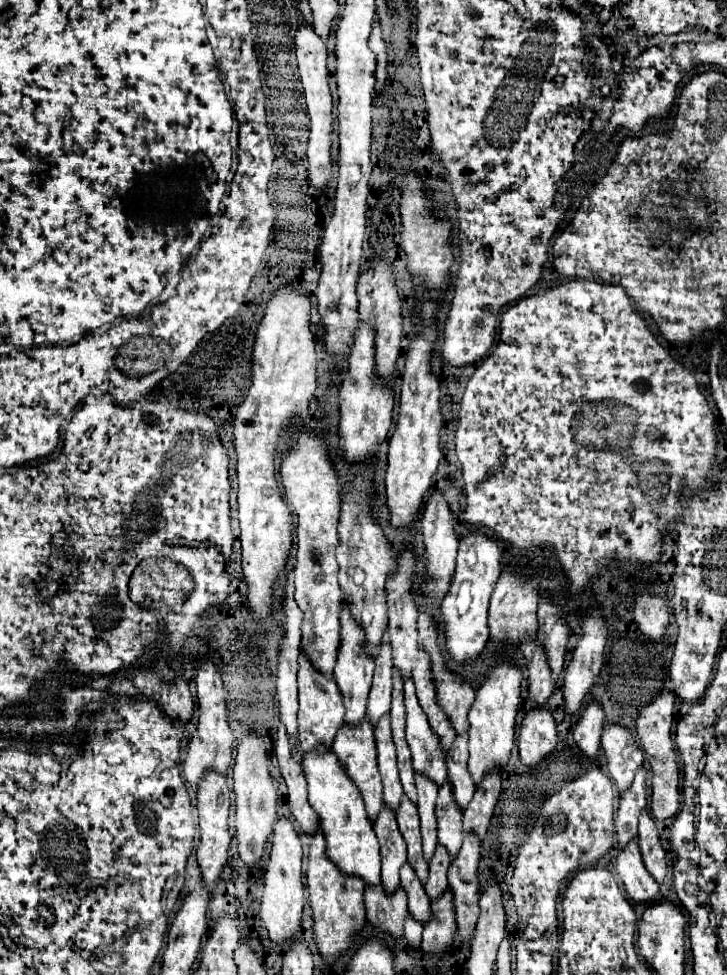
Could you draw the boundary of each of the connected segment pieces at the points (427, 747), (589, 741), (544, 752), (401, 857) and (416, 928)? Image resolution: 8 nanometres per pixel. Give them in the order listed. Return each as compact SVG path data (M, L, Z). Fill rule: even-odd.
M413 680L405 682L405 708L407 708L407 744L411 750L415 774L431 778L437 786L445 780L445 756L441 752L437 736L431 732L425 712L421 710Z
M591 702L583 712L581 718L573 730L573 738L581 750L581 754L589 760L597 758L599 752L599 742L601 742L601 732L605 724L605 714L599 704Z
M545 706L527 710L517 740L521 762L525 766L541 764L555 750L555 744L557 744L557 728L551 712Z
M383 808L373 828L379 838L381 858L383 858L381 886L387 894L391 894L399 888L399 870L403 868L403 862L407 862L407 848L405 848L403 836L399 834L395 814L391 810Z
M411 916L405 920L405 938L407 938L407 946L411 950L417 950L421 944L421 922L413 920Z

